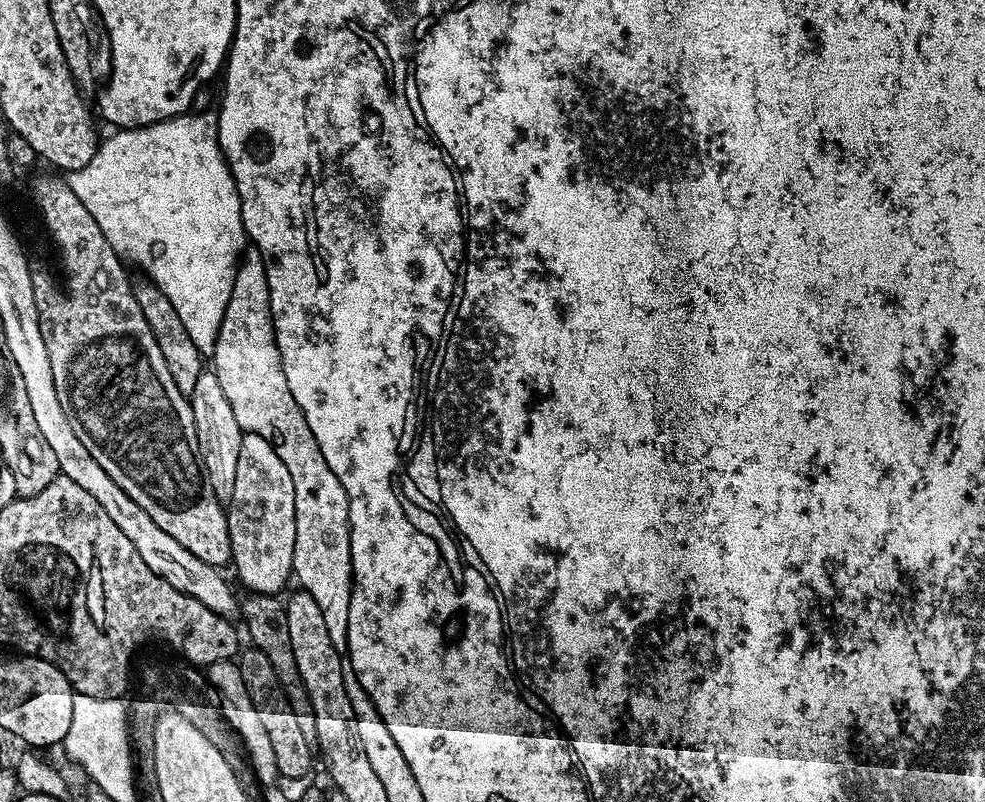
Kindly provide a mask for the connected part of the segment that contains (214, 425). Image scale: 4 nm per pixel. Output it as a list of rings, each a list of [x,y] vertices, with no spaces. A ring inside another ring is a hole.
[[[206,370],[201,374],[192,391],[190,403],[198,434],[200,463],[204,465],[204,473],[208,475],[216,497],[227,502],[234,494],[234,474],[238,470],[238,450],[242,433],[238,418],[234,418],[234,410],[230,410],[230,402],[226,402],[226,394],[222,394],[222,386],[218,386],[215,371]]]

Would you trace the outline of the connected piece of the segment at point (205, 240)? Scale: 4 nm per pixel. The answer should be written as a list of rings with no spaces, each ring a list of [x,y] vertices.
[[[211,110],[174,116],[142,128],[113,131],[116,133],[97,147],[94,158],[82,170],[69,172],[64,178],[82,206],[90,210],[112,249],[129,265],[137,264],[148,275],[145,277],[170,298],[170,306],[178,310],[186,334],[190,334],[201,354],[216,351],[218,330],[246,247],[242,206],[232,168],[220,149],[216,117],[217,113]]]

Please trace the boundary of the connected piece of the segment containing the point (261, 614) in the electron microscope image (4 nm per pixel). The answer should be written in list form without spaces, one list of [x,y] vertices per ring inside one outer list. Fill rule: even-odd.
[[[248,592],[247,595],[245,595],[245,600],[244,597],[239,601],[238,604],[238,616],[241,616],[242,619],[244,619],[244,628],[243,631],[246,633],[248,631],[248,636],[250,639],[250,644],[251,647],[257,648],[258,650],[262,650],[262,654],[266,654],[266,658],[270,658],[270,662],[272,665],[274,665],[274,674],[278,674],[278,682],[282,682],[282,690],[286,694],[286,698],[290,702],[290,706],[294,710],[294,715],[297,716],[298,718],[298,726],[302,729],[302,735],[305,736],[308,740],[315,741],[316,738],[316,723],[314,722],[314,710],[310,706],[310,694],[306,694],[306,686],[302,682],[302,674],[298,674],[298,662],[294,662],[294,646],[290,646],[290,622],[288,621],[288,609],[285,607],[283,603],[279,604],[279,599],[277,599],[276,596],[266,596],[262,594],[261,592]]]

